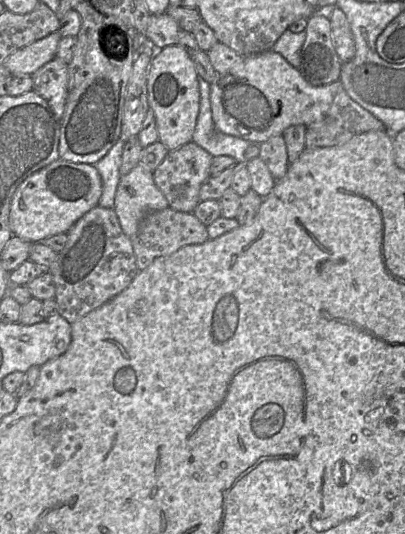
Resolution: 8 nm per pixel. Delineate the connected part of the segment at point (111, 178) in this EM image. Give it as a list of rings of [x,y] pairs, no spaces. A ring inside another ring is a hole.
[[[120,138],[110,151],[94,164],[102,179],[102,195],[98,205],[103,208],[114,209],[116,190],[121,178],[119,170],[125,143]]]

